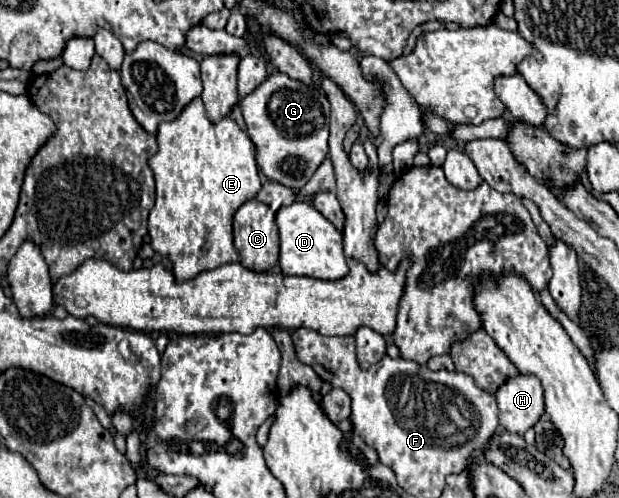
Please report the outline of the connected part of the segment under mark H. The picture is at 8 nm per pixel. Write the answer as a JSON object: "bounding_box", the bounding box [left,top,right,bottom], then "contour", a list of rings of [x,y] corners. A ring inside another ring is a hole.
{"bounding_box":[497,375,543,435],"contour":[[[535,375],[509,377],[497,391],[499,423],[509,433],[523,435],[543,415],[543,387]]]}

